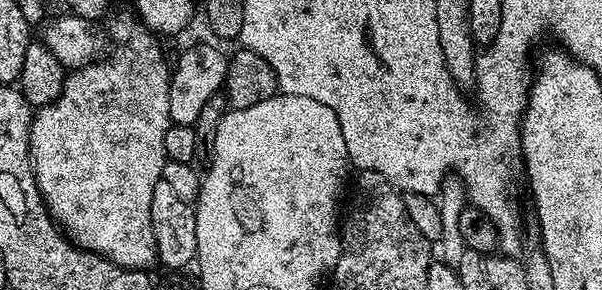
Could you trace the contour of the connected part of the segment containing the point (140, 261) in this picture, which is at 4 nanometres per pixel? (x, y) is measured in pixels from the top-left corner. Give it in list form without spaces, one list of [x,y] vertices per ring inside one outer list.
[[[134,16],[123,17],[115,25],[111,37],[115,40],[116,49],[111,57],[104,56],[96,59],[90,65],[68,72],[64,79],[63,90],[57,95],[55,101],[40,108],[31,119],[31,134],[29,134],[29,151],[31,152],[31,166],[35,172],[35,182],[41,191],[43,201],[55,224],[75,242],[81,249],[88,253],[96,253],[113,263],[117,263],[126,269],[150,270],[151,264],[156,264],[155,240],[151,227],[151,208],[153,207],[153,187],[163,179],[163,168],[167,163],[165,155],[165,131],[172,122],[169,115],[169,89],[172,70],[169,61],[163,58],[163,49],[158,45],[156,34],[151,32],[139,19]]]

